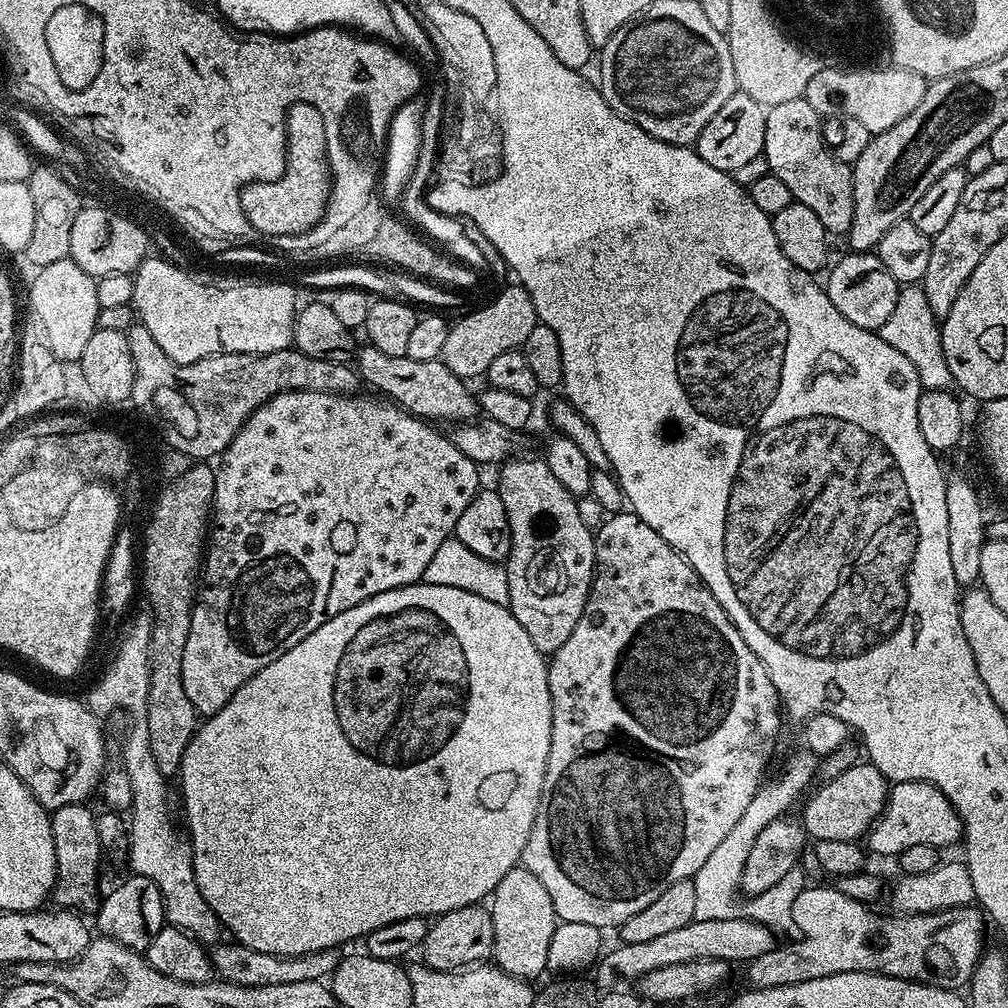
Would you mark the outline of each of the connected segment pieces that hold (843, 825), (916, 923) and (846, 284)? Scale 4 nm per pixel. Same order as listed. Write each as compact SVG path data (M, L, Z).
M857 762L842 770L842 774L825 779L823 783L824 785L812 797L809 795L803 801L805 804L802 823L805 833L813 841L859 841L875 824L876 819L884 813L884 803L888 801L890 782L874 765Z
M805 886L798 898L794 898L790 913L790 924L804 937L793 944L781 943L770 954L747 961L749 985L752 988L790 986L847 972L877 972L953 990L963 989L971 981L986 948L986 916L979 907L961 906L943 908L941 912L892 916L879 916L872 911L876 910L861 900L846 898L834 886Z
M849 251L847 255L827 269L826 291L830 302L838 306L838 314L842 314L842 318L850 318L854 326L878 330L893 313L901 285L890 278L890 270L886 270L872 252Z

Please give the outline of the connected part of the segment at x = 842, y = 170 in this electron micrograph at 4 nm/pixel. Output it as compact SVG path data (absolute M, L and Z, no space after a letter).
M803 96L771 105L766 118L766 142L762 155L768 163L769 173L782 178L795 203L807 206L829 234L847 234L854 218L852 169L838 162L838 158L828 151L824 143L825 129L822 124L820 128L820 120L821 113L816 112Z

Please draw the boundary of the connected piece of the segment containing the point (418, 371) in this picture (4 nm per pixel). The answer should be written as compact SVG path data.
M364 346L355 357L354 367L365 385L373 384L377 393L383 394L393 404L399 404L411 416L418 416L429 422L463 422L477 419L477 397L474 392L472 396L469 385L454 375L441 359L418 362L409 356L382 354L382 350Z

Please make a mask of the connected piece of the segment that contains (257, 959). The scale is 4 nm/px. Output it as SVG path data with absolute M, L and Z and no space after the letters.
M363 939L351 940L338 948L327 948L301 956L279 956L262 954L262 950L250 950L250 946L220 942L211 949L210 957L215 975L238 986L283 986L285 982L310 982L331 977L334 969L348 956L365 955Z

